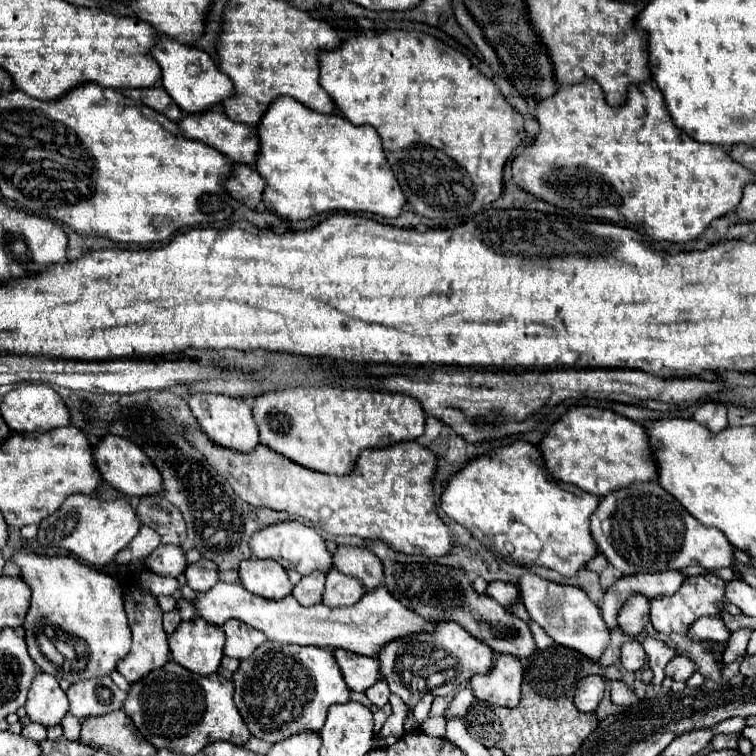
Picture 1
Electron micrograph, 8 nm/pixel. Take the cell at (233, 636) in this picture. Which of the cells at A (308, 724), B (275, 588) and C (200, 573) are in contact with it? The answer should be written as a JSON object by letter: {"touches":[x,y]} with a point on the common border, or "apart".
{"A":{"touches":[254,650]},"B":"apart","C":"apart"}

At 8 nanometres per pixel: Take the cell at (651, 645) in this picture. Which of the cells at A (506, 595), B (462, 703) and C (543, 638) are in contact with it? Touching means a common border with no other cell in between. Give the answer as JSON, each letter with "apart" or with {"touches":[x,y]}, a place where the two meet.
{"A":"apart","B":"apart","C":"apart"}

